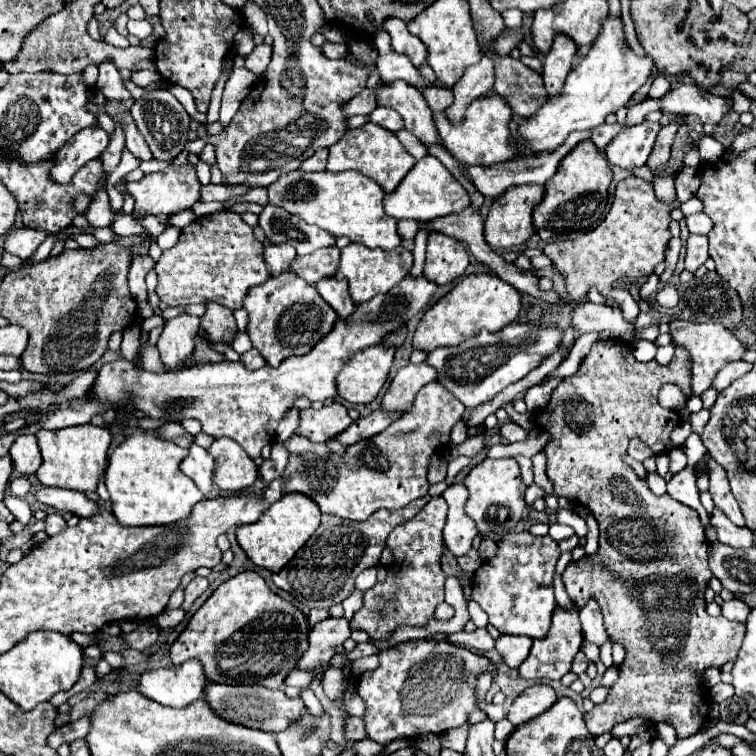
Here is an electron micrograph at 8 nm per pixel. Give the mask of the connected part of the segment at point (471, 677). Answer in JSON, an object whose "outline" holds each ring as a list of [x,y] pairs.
{"outline":[[[407,641],[397,649],[387,649],[379,653],[379,667],[375,671],[365,671],[359,681],[357,693],[367,703],[365,711],[365,729],[367,737],[385,745],[393,739],[413,739],[417,735],[435,733],[441,735],[453,727],[459,727],[467,721],[469,713],[477,709],[477,679],[481,673],[497,673],[497,665],[483,655],[477,655],[465,647],[447,643],[447,641]]]}

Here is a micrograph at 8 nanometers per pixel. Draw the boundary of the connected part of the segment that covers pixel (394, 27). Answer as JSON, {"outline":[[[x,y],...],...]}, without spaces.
{"outline":[[[389,17],[389,19],[385,19],[383,27],[385,27],[385,31],[391,35],[391,45],[393,45],[393,49],[395,49],[397,53],[407,55],[415,67],[419,67],[421,63],[425,63],[427,49],[425,49],[425,45],[423,45],[417,37],[413,37],[413,35],[407,31],[405,21],[401,21],[401,19],[397,19],[397,17]]]}

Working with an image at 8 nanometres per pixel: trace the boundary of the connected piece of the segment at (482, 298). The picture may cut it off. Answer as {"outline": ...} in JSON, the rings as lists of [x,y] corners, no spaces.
{"outline":[[[487,273],[467,275],[445,297],[441,297],[433,307],[425,311],[413,335],[413,347],[429,353],[437,347],[461,345],[463,339],[471,339],[479,335],[483,329],[495,333],[505,325],[509,325],[519,315],[519,309],[521,309],[521,297],[517,289],[499,279],[497,275],[487,275]]]}

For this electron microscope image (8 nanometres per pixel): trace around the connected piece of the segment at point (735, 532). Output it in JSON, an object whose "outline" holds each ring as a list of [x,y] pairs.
{"outline":[[[717,507],[711,513],[711,523],[717,527],[717,535],[719,541],[731,547],[739,547],[739,549],[747,549],[753,543],[753,531],[749,527],[737,527],[733,525]]]}

